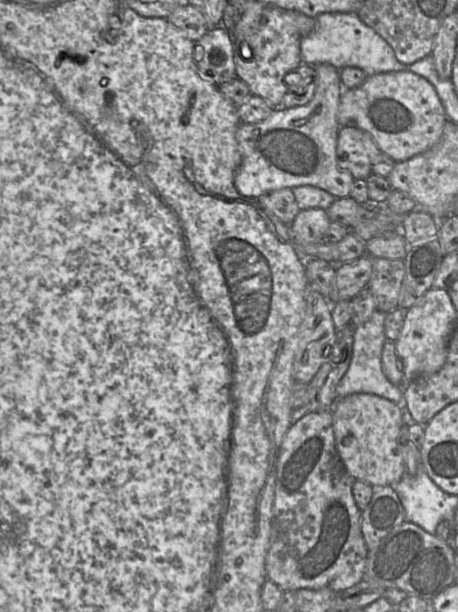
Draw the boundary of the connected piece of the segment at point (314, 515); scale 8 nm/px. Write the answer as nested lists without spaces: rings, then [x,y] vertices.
[[[332,409],[308,412],[290,426],[279,448],[273,501],[272,535],[265,558],[266,578],[276,583],[282,591],[330,589],[334,592],[340,592],[356,585],[365,578],[368,549],[361,532],[361,510],[358,508],[352,493],[352,487],[355,481],[354,477],[347,471],[336,448]]]

